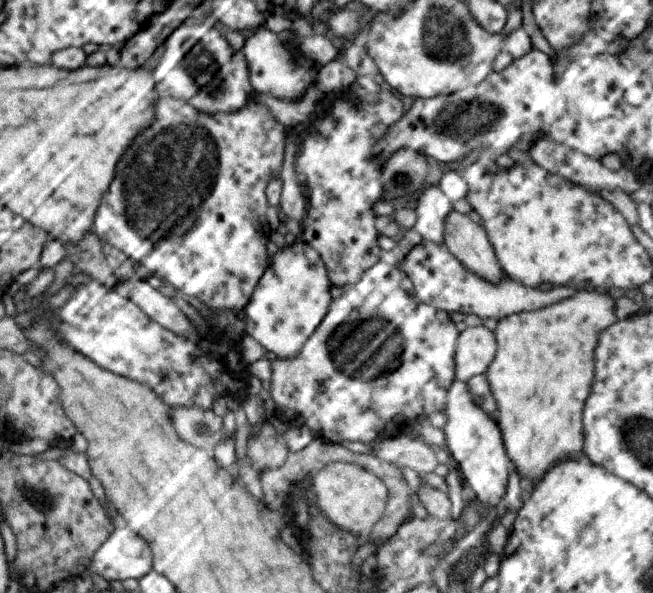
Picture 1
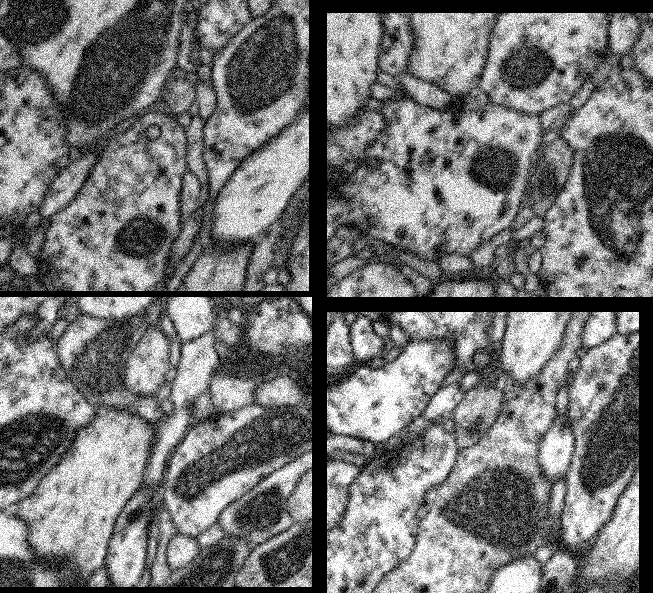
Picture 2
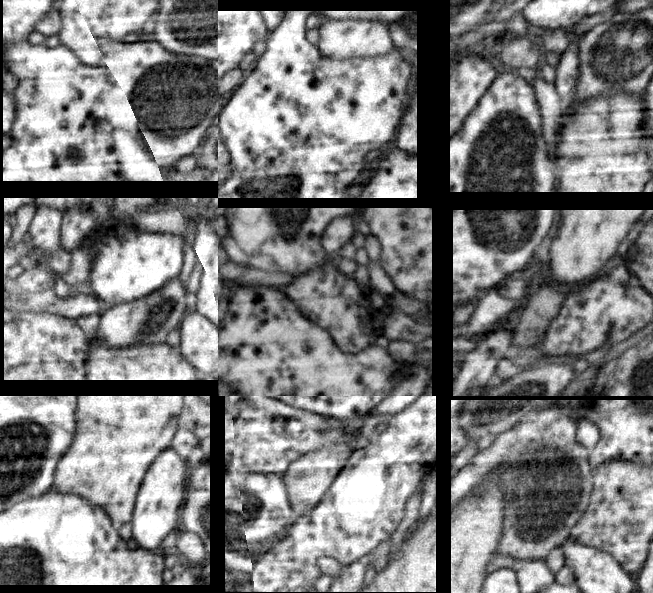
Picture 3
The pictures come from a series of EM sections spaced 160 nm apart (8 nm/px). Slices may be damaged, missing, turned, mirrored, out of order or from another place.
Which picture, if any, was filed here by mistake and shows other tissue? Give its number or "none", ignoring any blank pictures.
none

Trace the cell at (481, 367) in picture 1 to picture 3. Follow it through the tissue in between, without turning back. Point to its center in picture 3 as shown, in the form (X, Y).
(201, 343)

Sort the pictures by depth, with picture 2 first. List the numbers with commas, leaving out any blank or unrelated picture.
2, 3, 1

